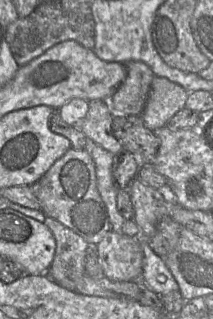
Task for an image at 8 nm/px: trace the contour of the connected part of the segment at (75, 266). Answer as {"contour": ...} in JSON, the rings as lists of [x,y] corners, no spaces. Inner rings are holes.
{"contour":[[[46,217],[44,224],[56,240],[55,255],[48,276],[60,286],[75,291],[78,280],[85,275],[85,258],[89,245],[56,219]]]}

